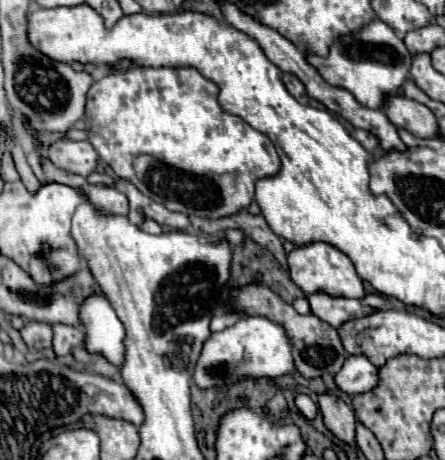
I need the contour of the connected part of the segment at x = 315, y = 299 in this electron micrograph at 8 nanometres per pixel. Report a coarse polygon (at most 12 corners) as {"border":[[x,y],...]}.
{"border":[[308,294],[312,314],[338,328],[374,310],[358,300]]}

